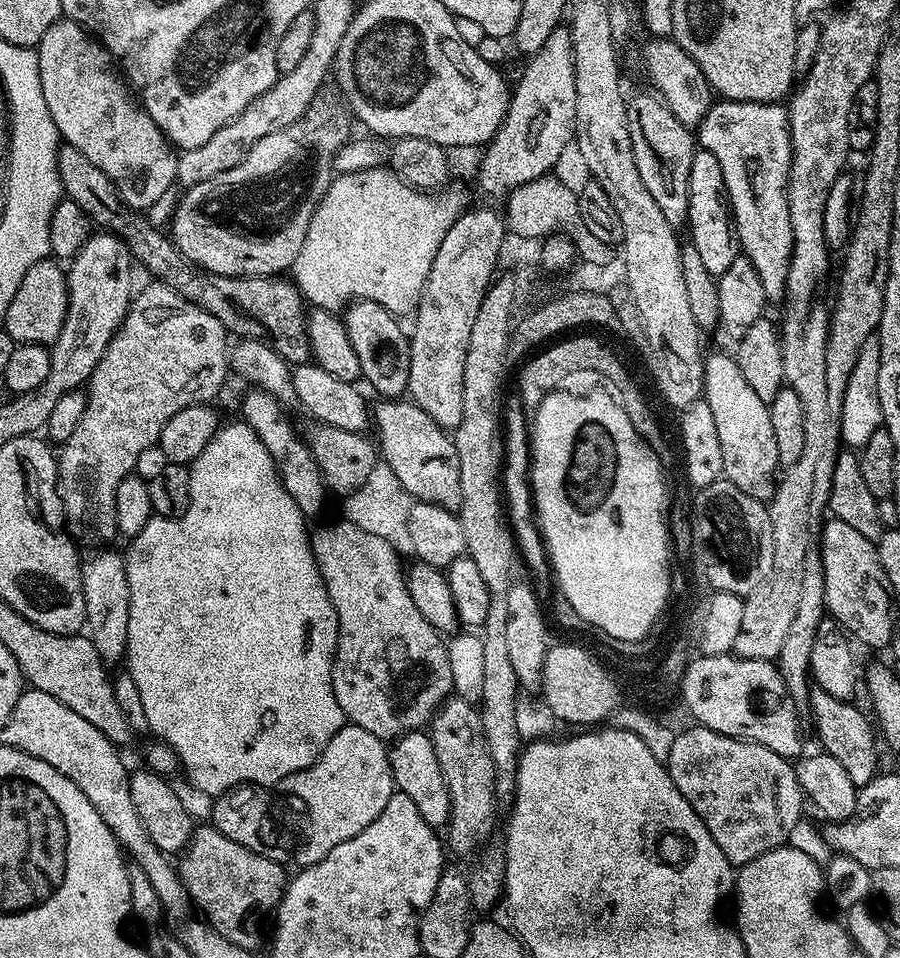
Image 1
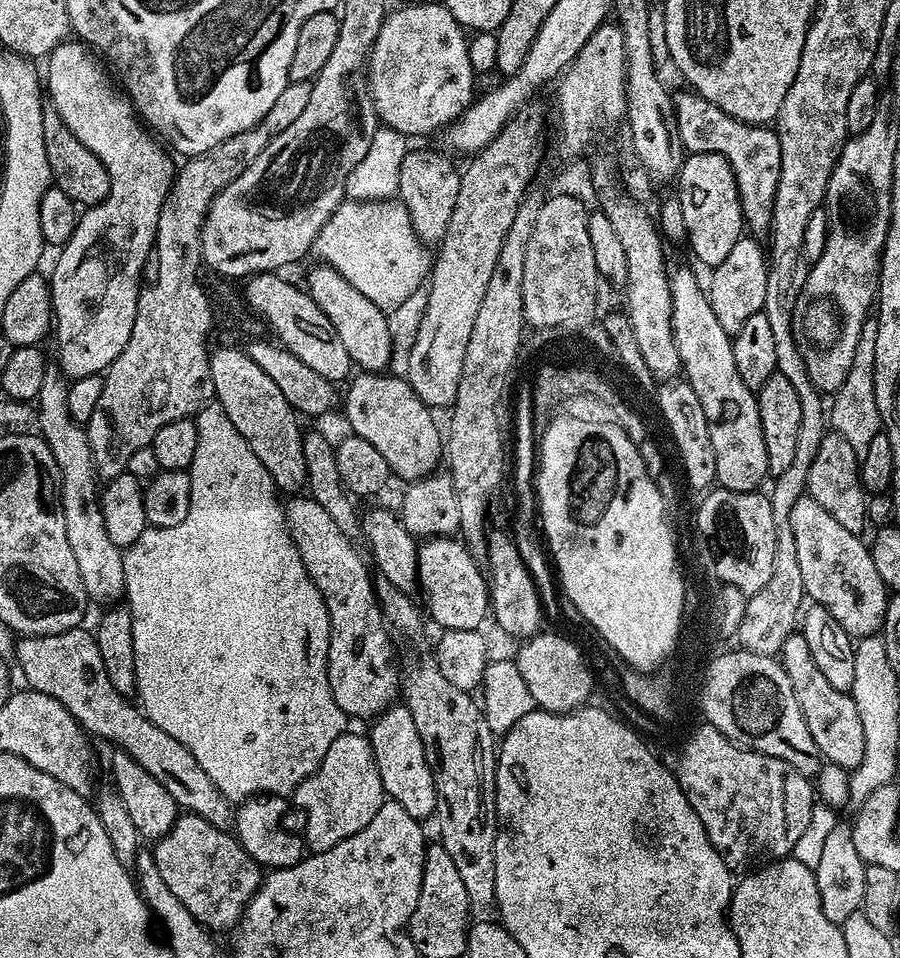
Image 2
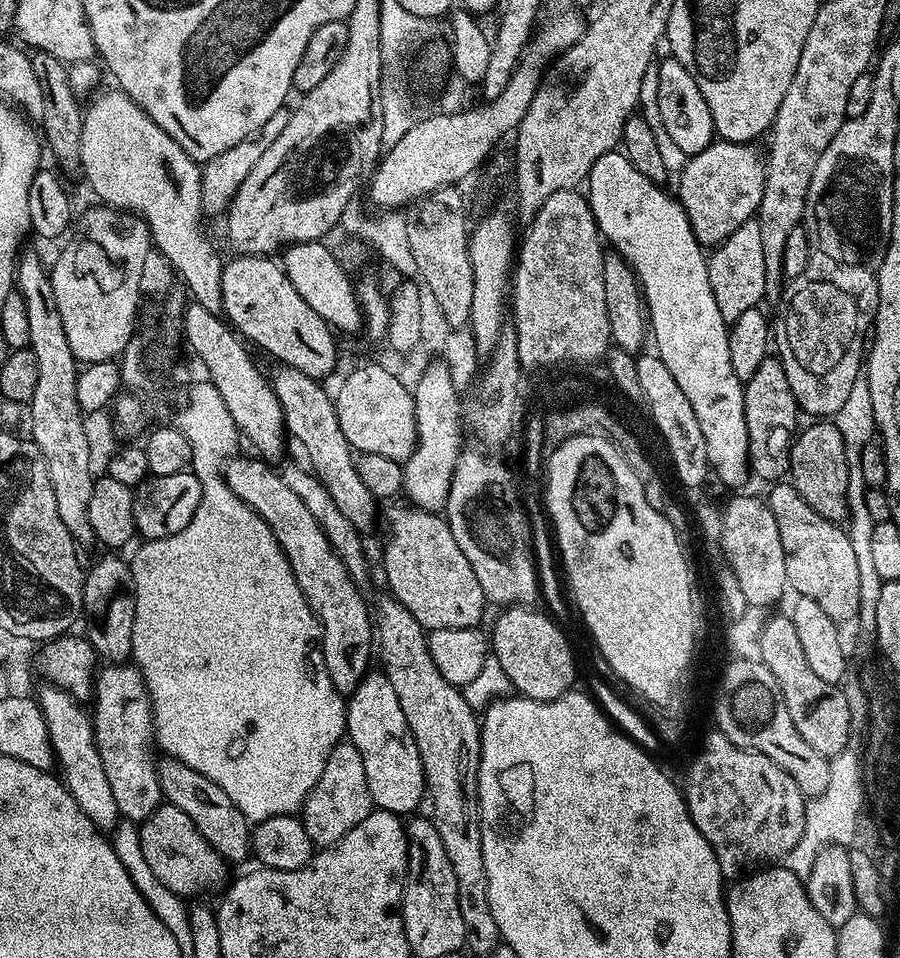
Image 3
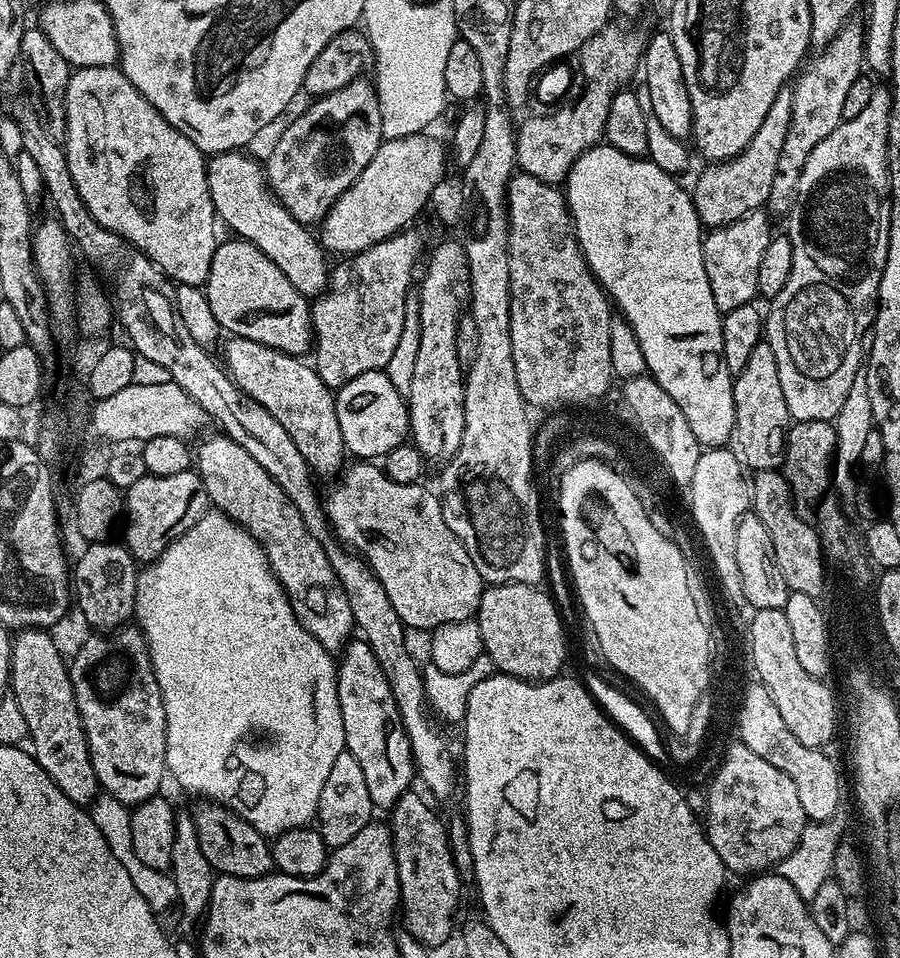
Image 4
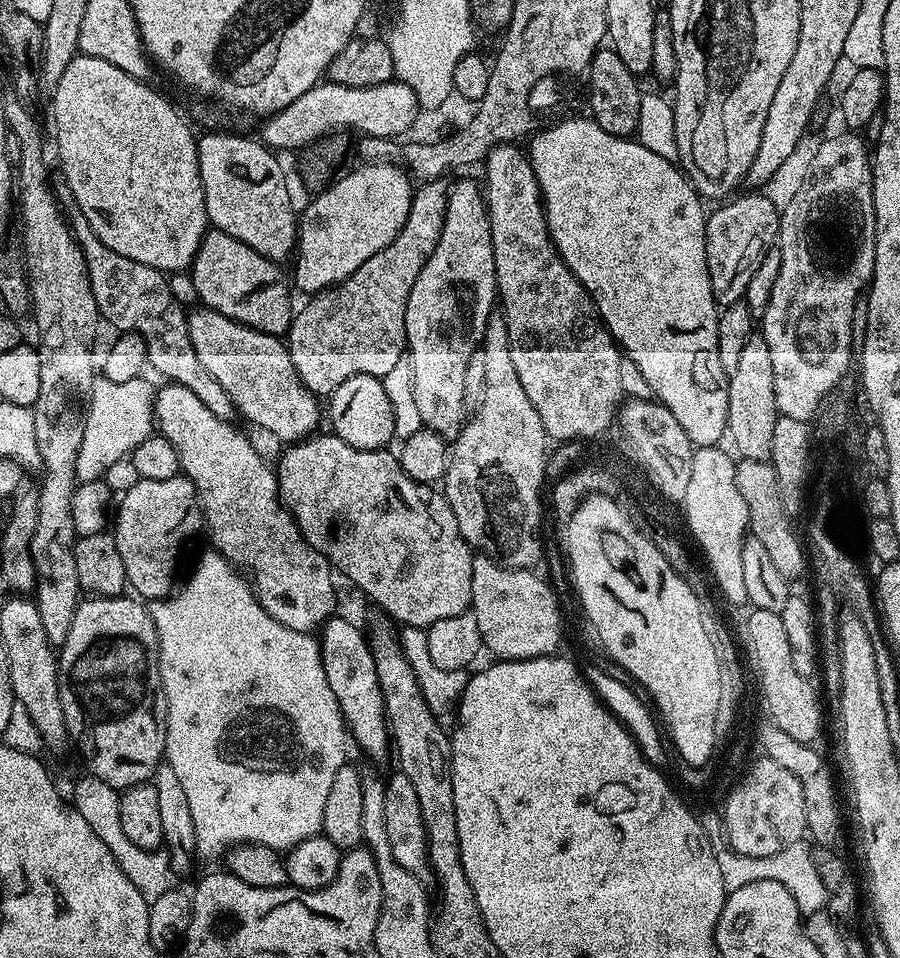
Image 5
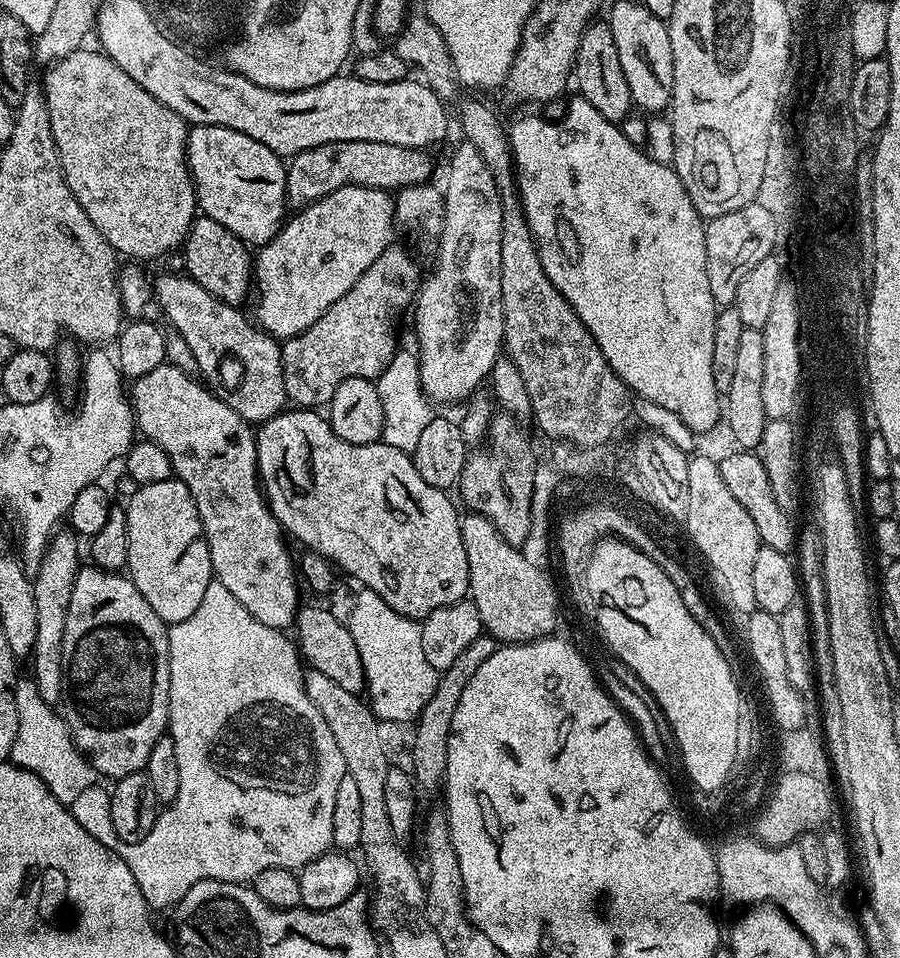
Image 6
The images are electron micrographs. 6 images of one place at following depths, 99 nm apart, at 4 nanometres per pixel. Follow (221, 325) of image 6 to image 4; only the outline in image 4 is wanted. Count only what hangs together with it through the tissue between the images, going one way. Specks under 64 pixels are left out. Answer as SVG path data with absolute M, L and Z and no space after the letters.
M233 336L225 339L223 344L222 364L233 382L245 396L270 410L270 414L282 422L286 434L294 438L294 446L298 446L302 458L306 458L309 468L317 477L335 477L345 467L346 449L342 430L338 430L333 389L322 382L315 367L307 359L250 342L250 338Z

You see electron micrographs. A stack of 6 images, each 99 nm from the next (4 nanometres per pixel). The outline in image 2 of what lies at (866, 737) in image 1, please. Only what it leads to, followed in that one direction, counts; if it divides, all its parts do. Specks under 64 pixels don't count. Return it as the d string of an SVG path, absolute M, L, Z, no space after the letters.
M803 631L792 632L786 642L782 642L778 659L790 678L790 686L794 686L794 698L798 698L798 706L802 706L802 718L806 718L806 727L810 729L821 757L827 763L849 770L856 768L858 762L862 762L866 741L862 735L862 722L858 718L858 706L854 706L851 695L830 686L830 681L822 675L822 670L818 670L814 654L810 654L810 646L806 646Z

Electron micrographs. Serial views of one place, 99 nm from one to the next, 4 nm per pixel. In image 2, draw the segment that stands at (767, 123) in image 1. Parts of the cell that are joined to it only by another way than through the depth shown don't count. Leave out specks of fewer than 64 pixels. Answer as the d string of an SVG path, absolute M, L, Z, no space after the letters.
M676 92L672 101L674 127L685 153L709 152L722 154L734 170L738 194L744 211L744 223L752 234L767 233L772 227L774 194L778 188L778 170L782 160L782 146L778 146L775 127L747 124L738 118L730 118L726 110L718 110L714 102L706 102L696 92Z

